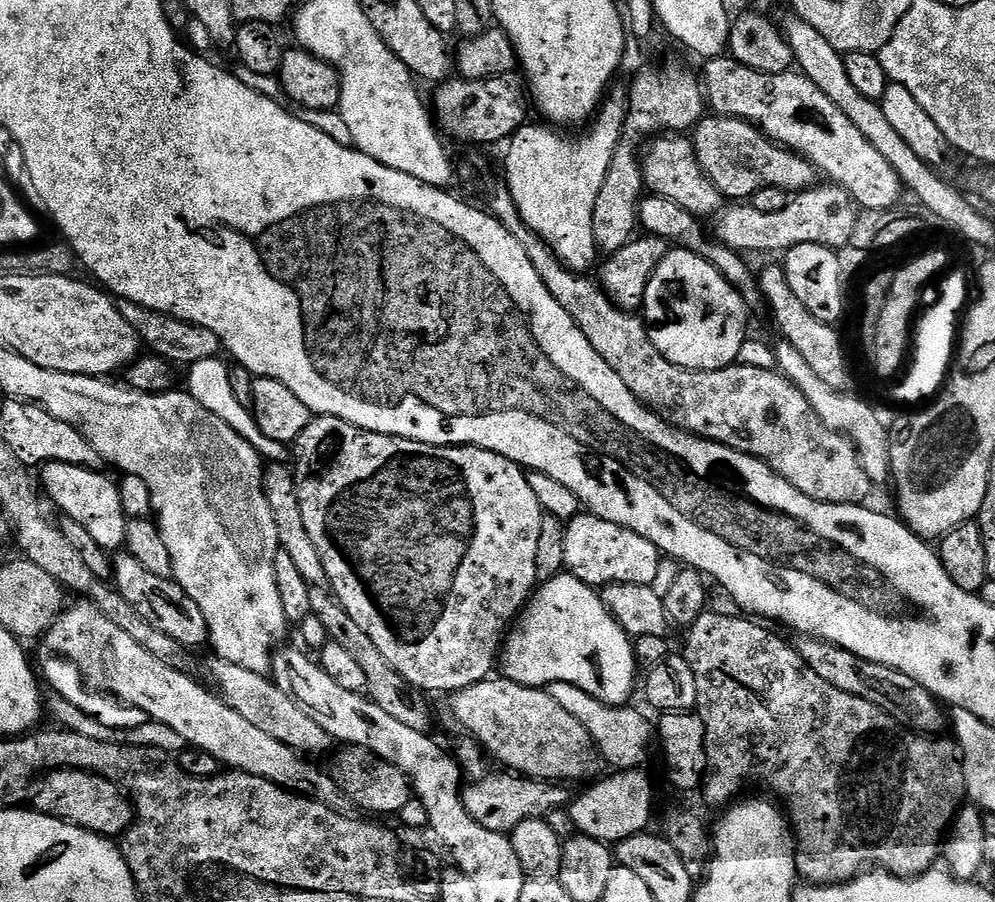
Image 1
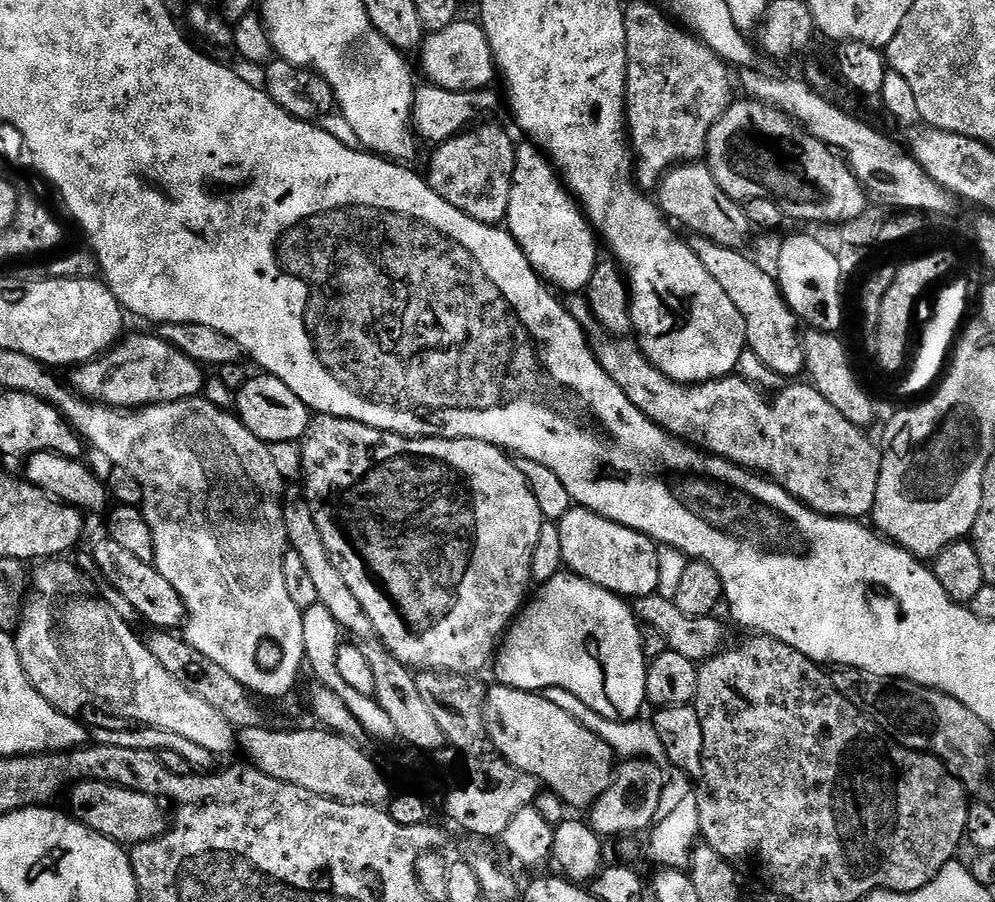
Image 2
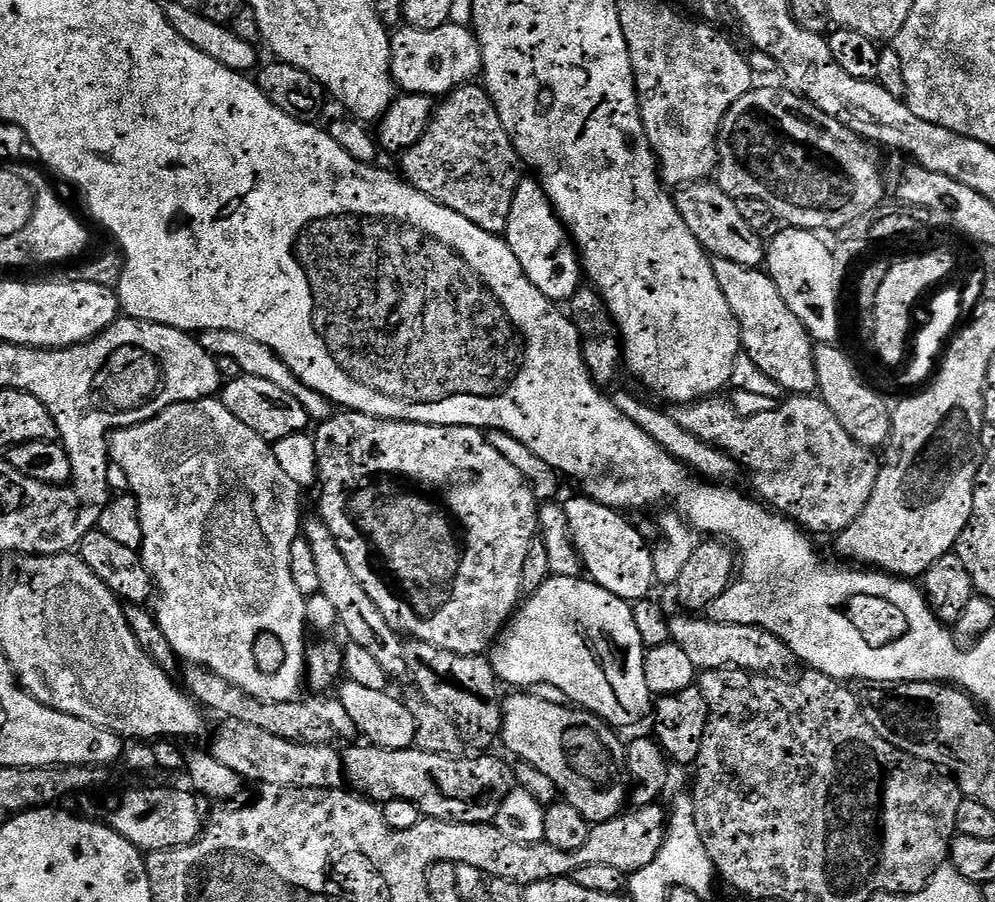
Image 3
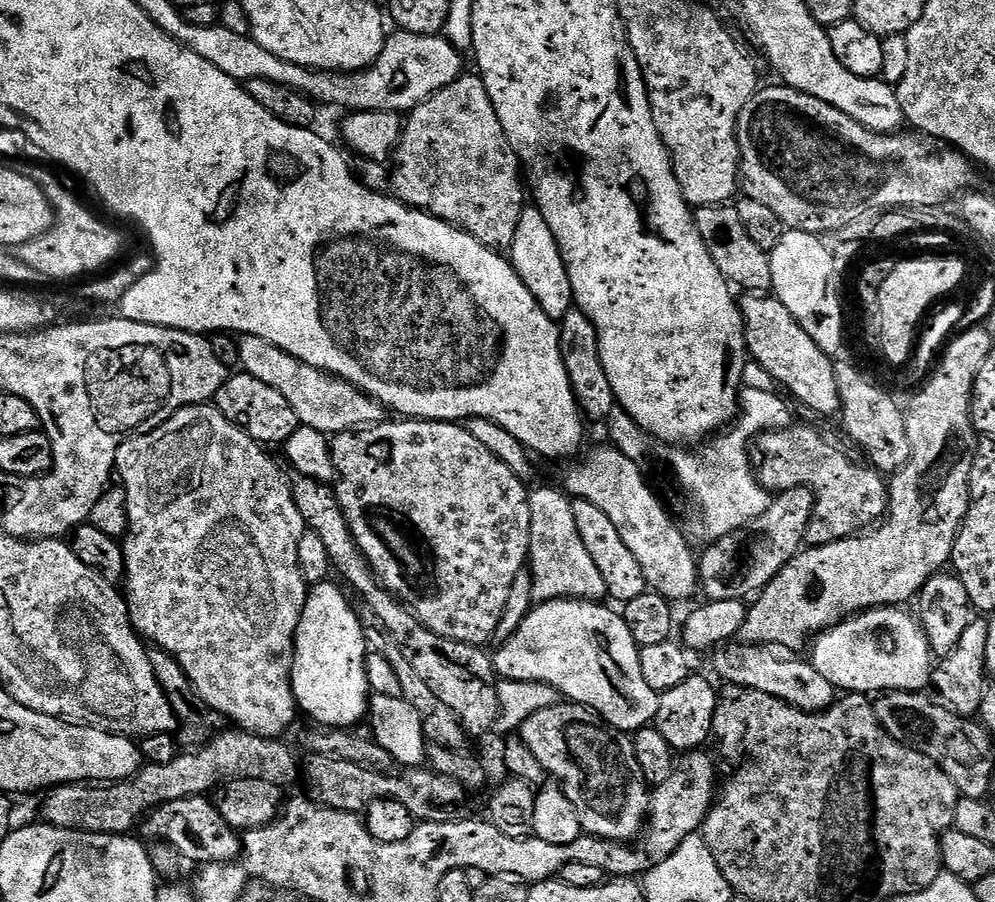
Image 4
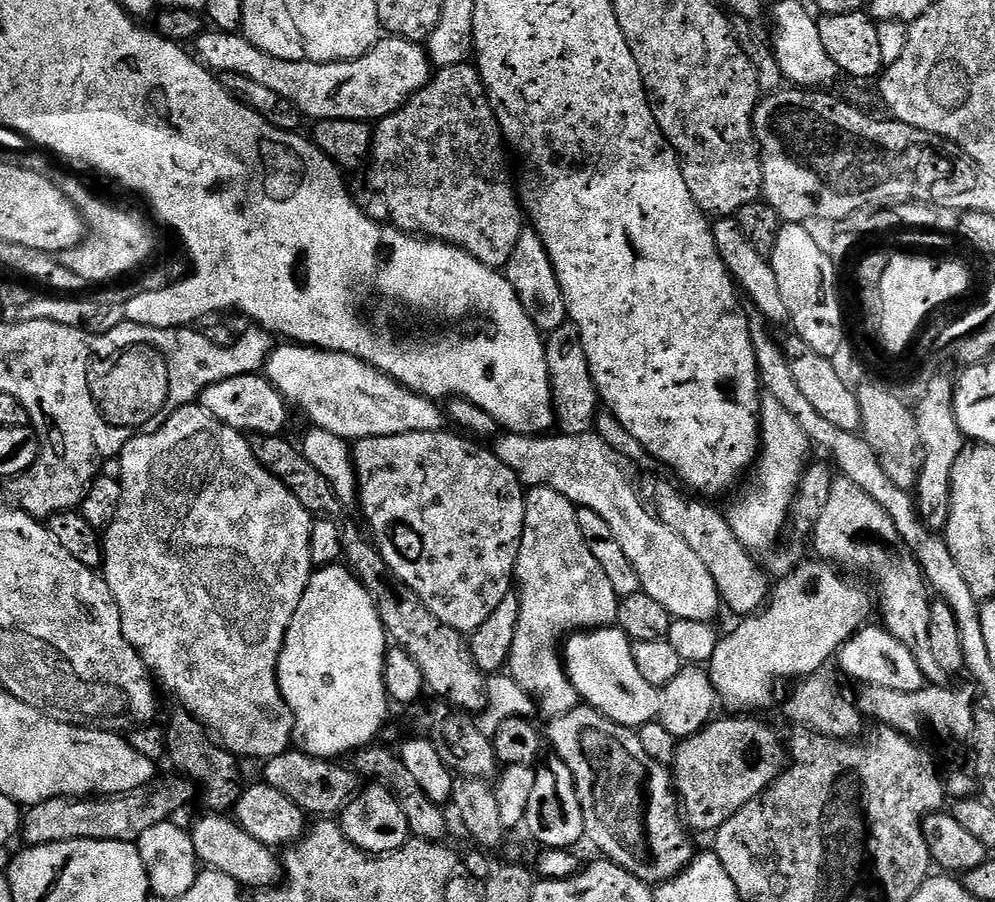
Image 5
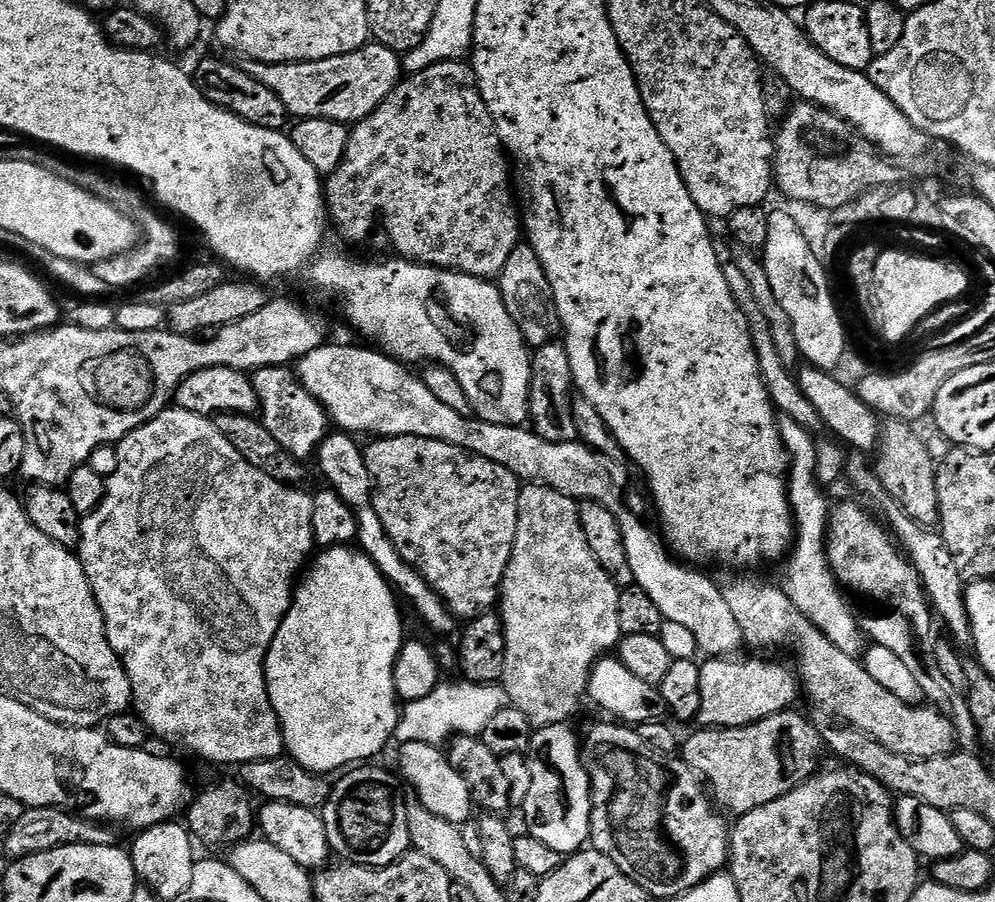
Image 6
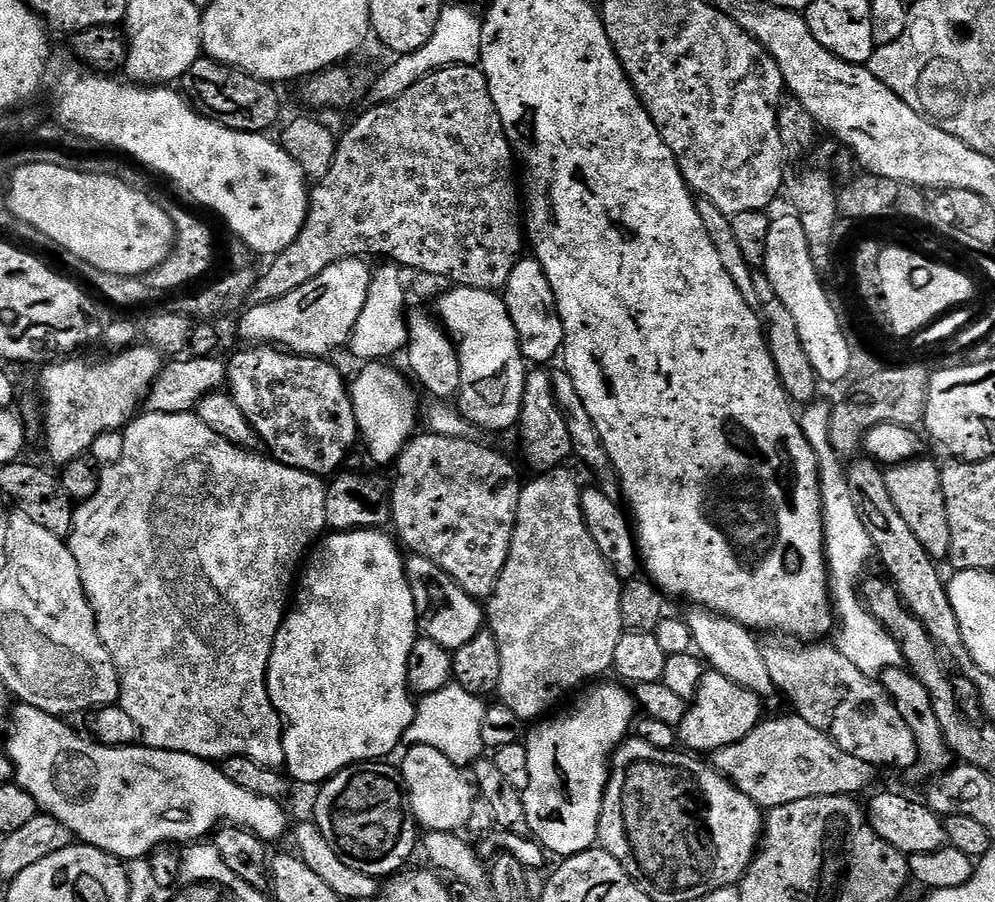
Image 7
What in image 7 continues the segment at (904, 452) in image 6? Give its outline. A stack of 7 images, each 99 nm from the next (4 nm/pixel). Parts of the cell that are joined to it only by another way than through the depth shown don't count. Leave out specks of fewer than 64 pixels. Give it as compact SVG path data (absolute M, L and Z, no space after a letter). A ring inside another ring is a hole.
M917 458L905 464L891 465L885 471L886 490L898 506L898 514L910 525L910 531L918 537L918 542L926 546L926 554L930 554L937 562L947 561L950 550L950 518L946 518L946 498L942 494L941 465L932 460Z

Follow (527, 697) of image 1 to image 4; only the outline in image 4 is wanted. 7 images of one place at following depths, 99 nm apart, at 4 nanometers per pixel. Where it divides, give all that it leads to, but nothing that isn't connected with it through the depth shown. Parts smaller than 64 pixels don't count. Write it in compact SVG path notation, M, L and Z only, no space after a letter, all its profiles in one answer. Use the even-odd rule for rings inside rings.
M561 702L526 718L518 736L526 742L526 746L530 746L534 758L542 762L545 773L563 787L566 798L570 798L578 814L581 829L587 835L632 842L636 835L637 839L645 831L650 811L650 785L640 768L636 745L629 733L619 732L586 706Z

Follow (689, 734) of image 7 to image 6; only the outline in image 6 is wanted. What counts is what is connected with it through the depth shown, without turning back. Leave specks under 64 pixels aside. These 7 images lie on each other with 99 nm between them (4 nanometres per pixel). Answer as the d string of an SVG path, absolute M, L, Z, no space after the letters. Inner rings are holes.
M708 658L700 664L702 706L700 728L741 728L762 718L789 711L798 696L798 676L791 667L771 664L768 660L736 660L740 658Z

